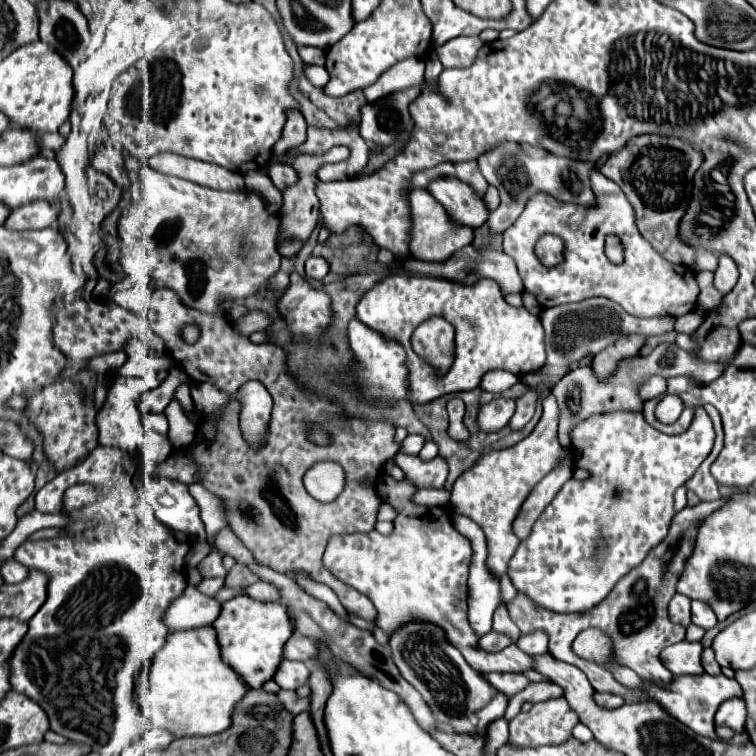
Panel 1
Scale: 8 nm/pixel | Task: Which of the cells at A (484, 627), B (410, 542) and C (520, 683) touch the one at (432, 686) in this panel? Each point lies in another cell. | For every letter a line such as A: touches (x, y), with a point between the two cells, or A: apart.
A: apart
B: touches (447, 639)
C: touches (495, 687)

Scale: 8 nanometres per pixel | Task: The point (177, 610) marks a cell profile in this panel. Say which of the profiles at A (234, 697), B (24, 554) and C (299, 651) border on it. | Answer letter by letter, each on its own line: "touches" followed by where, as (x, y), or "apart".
A: touches (192, 628)
B: touches (178, 597)
C: apart

